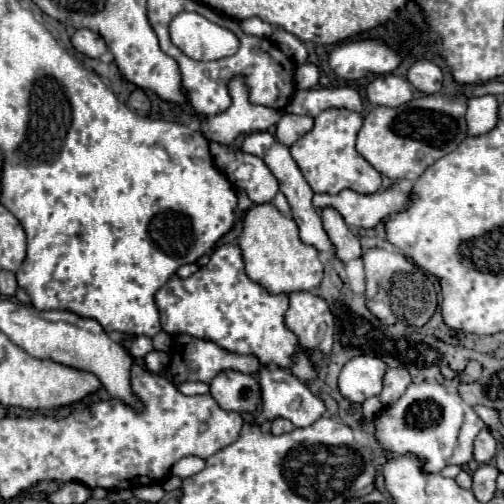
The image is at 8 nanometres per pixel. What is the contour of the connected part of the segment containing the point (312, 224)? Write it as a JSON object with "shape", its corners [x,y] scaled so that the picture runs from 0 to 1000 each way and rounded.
{"shape":[[[508,260],[508,264],[496,264],[488,268],[482,278],[478,296],[484,296],[488,304],[500,304],[508,312],[516,312],[520,319],[528,319],[532,335],[544,343],[544,351],[552,355],[556,363],[556,379],[567,387],[571,403],[575,403],[575,415],[579,415],[579,431],[595,454],[595,474],[635,498],[663,498],[643,450],[639,450],[639,435],[635,435],[635,423],[627,423],[623,407],[619,407],[619,391],[623,391],[623,379],[615,375],[611,359],[603,355],[599,339],[591,335],[587,319],[579,315],[575,308],[575,296],[567,288],[560,288],[548,272],[540,272],[532,260]]]}

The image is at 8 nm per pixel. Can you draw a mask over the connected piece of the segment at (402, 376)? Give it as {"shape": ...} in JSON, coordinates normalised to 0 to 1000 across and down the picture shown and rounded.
{"shape":[[[790,728],[790,732],[766,732],[766,748],[762,748],[762,772],[754,780],[754,796],[762,808],[786,800],[798,780],[806,776],[806,768],[813,764],[813,740],[806,740],[806,732]]]}

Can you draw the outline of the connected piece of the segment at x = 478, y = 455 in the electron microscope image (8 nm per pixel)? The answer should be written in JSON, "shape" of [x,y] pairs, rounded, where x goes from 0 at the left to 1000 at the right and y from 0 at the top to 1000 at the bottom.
{"shape":[[[960,847],[940,875],[940,911],[948,919],[972,919],[984,907],[984,871],[972,863],[968,847]]]}

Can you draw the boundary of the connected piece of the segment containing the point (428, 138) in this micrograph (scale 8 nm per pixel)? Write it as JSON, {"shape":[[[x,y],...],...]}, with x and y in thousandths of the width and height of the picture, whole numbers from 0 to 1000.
{"shape":[[[845,188],[810,200],[786,216],[742,212],[726,232],[710,264],[706,300],[758,347],[778,359],[790,355],[829,355],[857,323],[873,312],[897,304],[929,268],[929,248],[921,236],[925,192],[893,188]]]}

